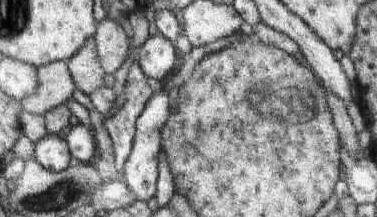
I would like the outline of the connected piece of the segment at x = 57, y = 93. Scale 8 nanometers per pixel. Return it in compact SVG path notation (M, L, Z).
M64 61L37 67L39 72L38 92L25 98L23 110L33 115L43 115L53 108L65 105L78 90L70 67Z

